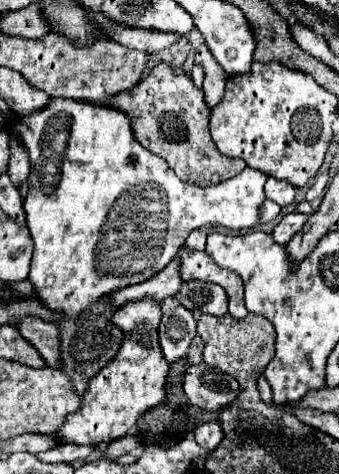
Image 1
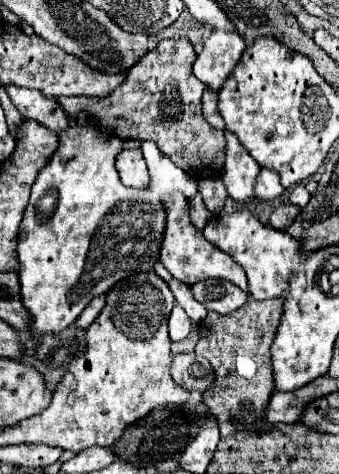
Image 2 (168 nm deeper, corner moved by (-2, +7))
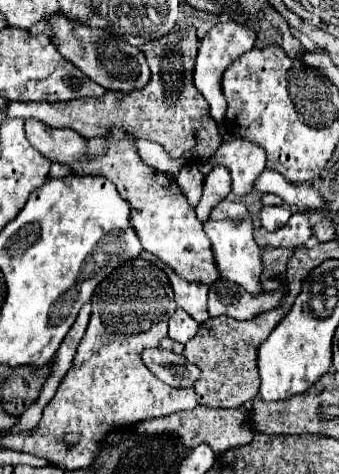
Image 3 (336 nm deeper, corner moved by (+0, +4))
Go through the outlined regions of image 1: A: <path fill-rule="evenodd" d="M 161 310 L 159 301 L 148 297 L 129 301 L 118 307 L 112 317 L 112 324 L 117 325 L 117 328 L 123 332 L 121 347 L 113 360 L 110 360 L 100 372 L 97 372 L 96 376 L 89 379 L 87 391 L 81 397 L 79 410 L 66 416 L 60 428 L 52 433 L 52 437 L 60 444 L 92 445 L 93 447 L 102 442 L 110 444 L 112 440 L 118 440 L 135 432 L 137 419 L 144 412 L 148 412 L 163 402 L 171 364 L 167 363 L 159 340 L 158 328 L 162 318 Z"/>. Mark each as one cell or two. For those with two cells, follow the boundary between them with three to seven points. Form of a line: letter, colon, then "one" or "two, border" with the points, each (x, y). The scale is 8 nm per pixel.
A: one

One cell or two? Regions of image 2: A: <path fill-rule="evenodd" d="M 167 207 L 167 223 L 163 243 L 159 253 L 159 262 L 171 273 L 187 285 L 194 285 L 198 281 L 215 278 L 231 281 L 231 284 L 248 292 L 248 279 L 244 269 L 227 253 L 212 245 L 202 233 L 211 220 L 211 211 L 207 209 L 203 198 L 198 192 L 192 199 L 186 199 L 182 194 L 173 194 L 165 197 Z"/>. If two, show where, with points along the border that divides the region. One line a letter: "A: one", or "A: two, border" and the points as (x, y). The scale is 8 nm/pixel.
A: two, border (188, 200), (190, 222), (201, 231)

